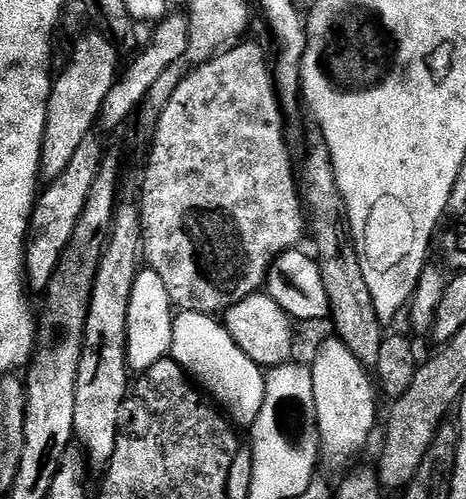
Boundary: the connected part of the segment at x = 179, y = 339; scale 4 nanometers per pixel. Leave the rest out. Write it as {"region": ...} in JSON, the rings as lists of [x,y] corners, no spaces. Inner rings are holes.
{"region":[[[191,310],[175,313],[169,357],[225,411],[235,427],[253,426],[256,416],[260,416],[260,408],[264,408],[266,376],[263,367],[244,356],[240,344],[232,340],[215,315]]]}

